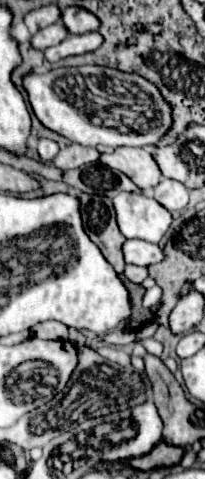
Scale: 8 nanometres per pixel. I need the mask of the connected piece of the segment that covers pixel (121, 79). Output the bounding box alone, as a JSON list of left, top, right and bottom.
[22,66,170,146]

